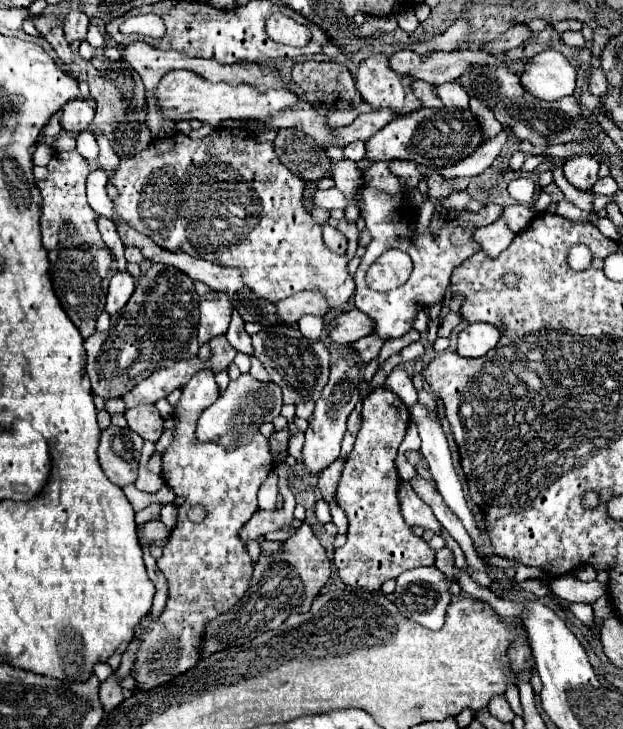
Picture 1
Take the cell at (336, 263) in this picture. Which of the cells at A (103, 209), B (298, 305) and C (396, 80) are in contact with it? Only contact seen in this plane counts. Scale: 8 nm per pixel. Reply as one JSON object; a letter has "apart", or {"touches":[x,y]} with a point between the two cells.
{"A":{"touches":[117,214]},"B":{"touches":[309,290]},"C":"apart"}

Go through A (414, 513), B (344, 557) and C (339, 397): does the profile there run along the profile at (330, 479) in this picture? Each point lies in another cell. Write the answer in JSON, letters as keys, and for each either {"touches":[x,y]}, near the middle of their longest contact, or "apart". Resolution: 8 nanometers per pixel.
{"A":"apart","B":{"touches":[339,481]},"C":{"touches":[328,466]}}

